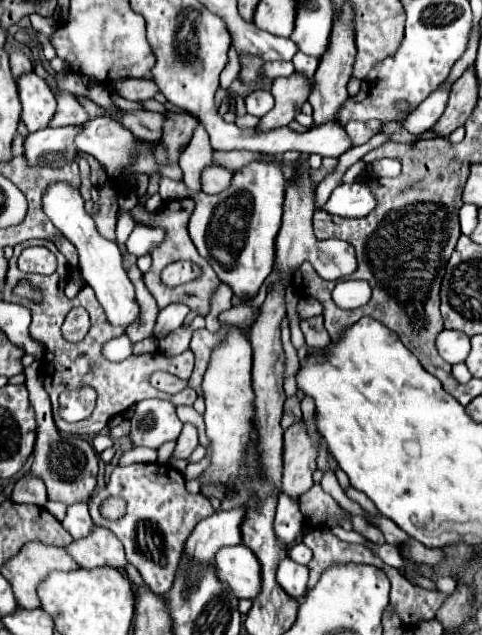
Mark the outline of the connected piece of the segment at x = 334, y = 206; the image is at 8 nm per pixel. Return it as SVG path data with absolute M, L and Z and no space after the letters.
M356 182L352 186L338 186L330 194L324 210L342 218L366 218L378 206L376 198L370 194L366 182Z

